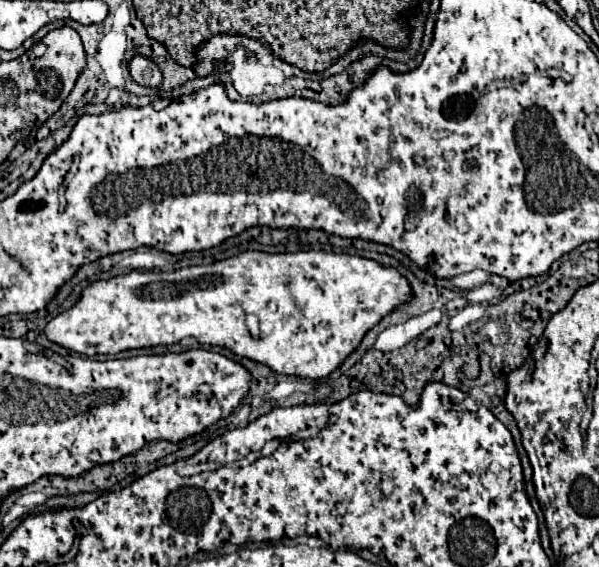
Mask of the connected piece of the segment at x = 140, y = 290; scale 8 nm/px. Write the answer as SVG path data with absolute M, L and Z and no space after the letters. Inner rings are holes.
M247 250L209 266L189 266L175 272L135 270L125 276L95 282L81 294L71 310L47 324L45 334L51 342L85 356L113 356L125 350L171 346L185 336L193 336L199 344L229 348L237 356L269 366L273 372L317 380L339 368L339 364L359 346L365 332L401 302L407 302L409 294L409 282L395 268L385 268L375 260L323 250L295 254ZM247 314L257 314L261 320L263 330L259 340L253 340L245 326Z

